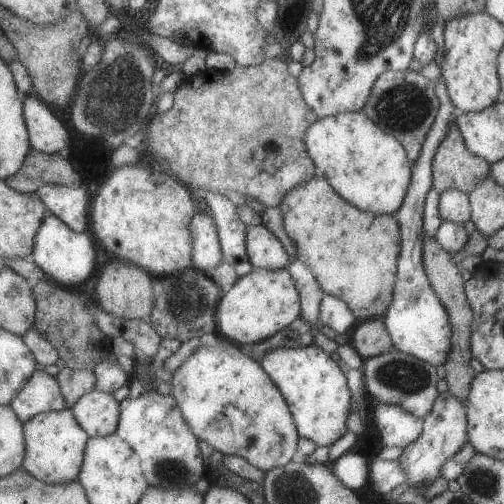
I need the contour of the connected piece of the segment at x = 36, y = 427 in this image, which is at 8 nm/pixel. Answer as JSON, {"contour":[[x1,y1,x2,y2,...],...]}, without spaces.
{"contour":[[70,409,42,412,23,423,25,456,23,469,45,484,77,481,84,461,88,434,78,425]]}

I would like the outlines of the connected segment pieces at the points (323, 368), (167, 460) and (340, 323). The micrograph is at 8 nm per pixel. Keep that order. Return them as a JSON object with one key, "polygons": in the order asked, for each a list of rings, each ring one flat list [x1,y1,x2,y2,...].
{"polygons":[[[316,345,302,346,293,349,274,348,264,353,260,360,262,369,280,390,297,427,299,437,309,439,318,447,333,445,347,432,347,421,350,416,351,393,344,372,334,362,331,354,324,352]],[[156,391,146,392,138,398,122,400,119,410,116,434,138,454,148,485,166,489,196,486,198,480,205,477,200,441,186,424,182,411,171,395,163,396]],[[324,294,324,298,322,298,319,320,337,335,353,331,354,324,358,323,354,312,342,300,328,294]]]}

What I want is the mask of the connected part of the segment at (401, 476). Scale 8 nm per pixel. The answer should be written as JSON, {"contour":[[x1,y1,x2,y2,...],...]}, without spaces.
{"contour":[[372,460,369,465,372,490,378,494,388,494,398,486,406,485,406,472,402,470,398,460]]}

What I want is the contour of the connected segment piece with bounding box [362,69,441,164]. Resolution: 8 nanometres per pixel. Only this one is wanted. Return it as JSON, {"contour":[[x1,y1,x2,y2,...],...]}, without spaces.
{"contour":[[410,69,388,70,384,74,380,74,378,80,374,82,368,104,364,104,362,112,382,131,396,138,406,150,408,160,414,164,420,158,422,146,437,118,440,106,434,81,430,81,420,72,413,72]]}

